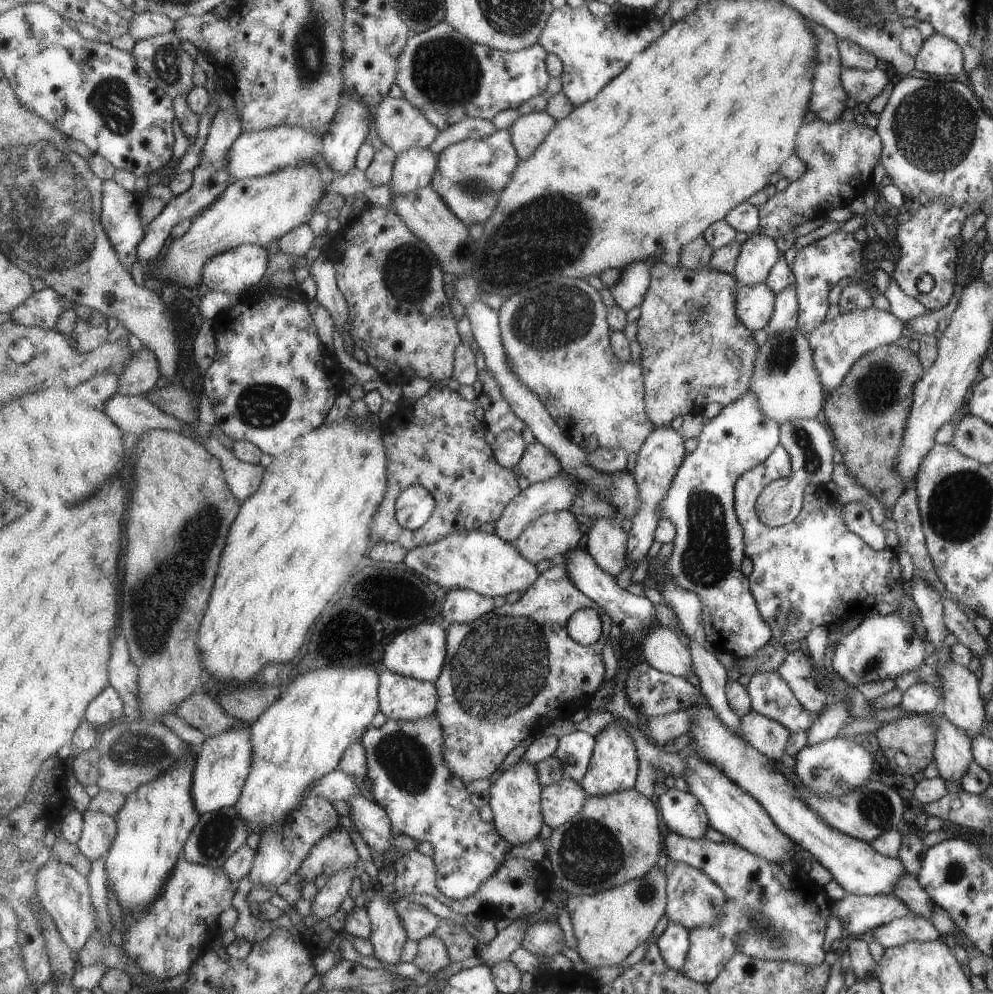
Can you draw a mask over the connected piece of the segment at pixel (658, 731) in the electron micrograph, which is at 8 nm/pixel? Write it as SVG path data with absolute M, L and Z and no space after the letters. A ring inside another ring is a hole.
M685 709L659 717L651 717L646 723L648 735L660 746L669 744L677 740L679 736L690 732L691 725L691 715Z

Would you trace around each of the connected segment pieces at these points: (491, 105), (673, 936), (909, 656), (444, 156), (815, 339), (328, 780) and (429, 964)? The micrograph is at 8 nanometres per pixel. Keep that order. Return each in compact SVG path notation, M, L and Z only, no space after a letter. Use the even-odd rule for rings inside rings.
M445 20L425 32L411 34L403 52L398 56L399 72L396 84L403 96L413 106L423 111L440 131L444 131L467 117L492 121L502 111L519 109L525 101L541 95L552 79L547 72L547 64L545 64L547 53L548 50L541 43L516 53L492 49L490 46L479 43L471 43L470 38L467 38Z
M671 921L656 942L662 950L665 962L679 972L685 970L687 964L692 943L690 932L686 926Z
M897 614L864 616L853 630L836 642L832 670L852 687L885 679L893 681L897 675L914 670L924 662L923 640L917 638L913 627Z
M509 129L497 130L491 136L486 136L479 140L465 139L457 144L448 146L440 154L439 168L432 180L432 185L443 197L443 200L450 206L450 209L454 211L468 227L476 222L483 224L488 218L491 218L491 215L498 206L502 192L514 177L513 174L518 168L520 159Z
M872 306L863 310L854 310L839 314L831 322L822 322L808 334L808 342L813 350L815 370L824 394L829 396L843 380L851 365L866 352L874 348L895 343L901 336L904 323L889 311L879 311Z
M338 768L326 774L321 780L306 788L305 797L316 796L325 800L344 800L348 802L353 795L361 792L359 782L353 775L340 771Z
M431 934L422 938L418 941L418 947L418 955L413 965L431 976L435 976L452 963L445 941L438 936Z

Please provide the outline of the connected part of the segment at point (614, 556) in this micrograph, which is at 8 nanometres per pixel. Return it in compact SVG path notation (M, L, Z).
M620 517L596 519L591 526L586 548L599 566L617 576L629 564L628 532L623 530Z

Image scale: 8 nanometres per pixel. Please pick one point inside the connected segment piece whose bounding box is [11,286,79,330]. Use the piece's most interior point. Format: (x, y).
(42, 309)

